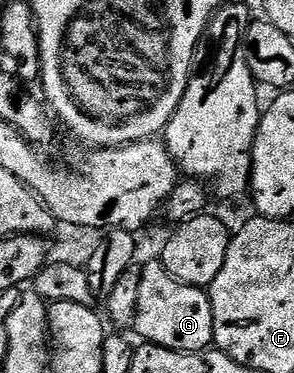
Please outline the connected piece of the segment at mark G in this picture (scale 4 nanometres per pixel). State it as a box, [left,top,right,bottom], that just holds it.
[131,259,213,354]

